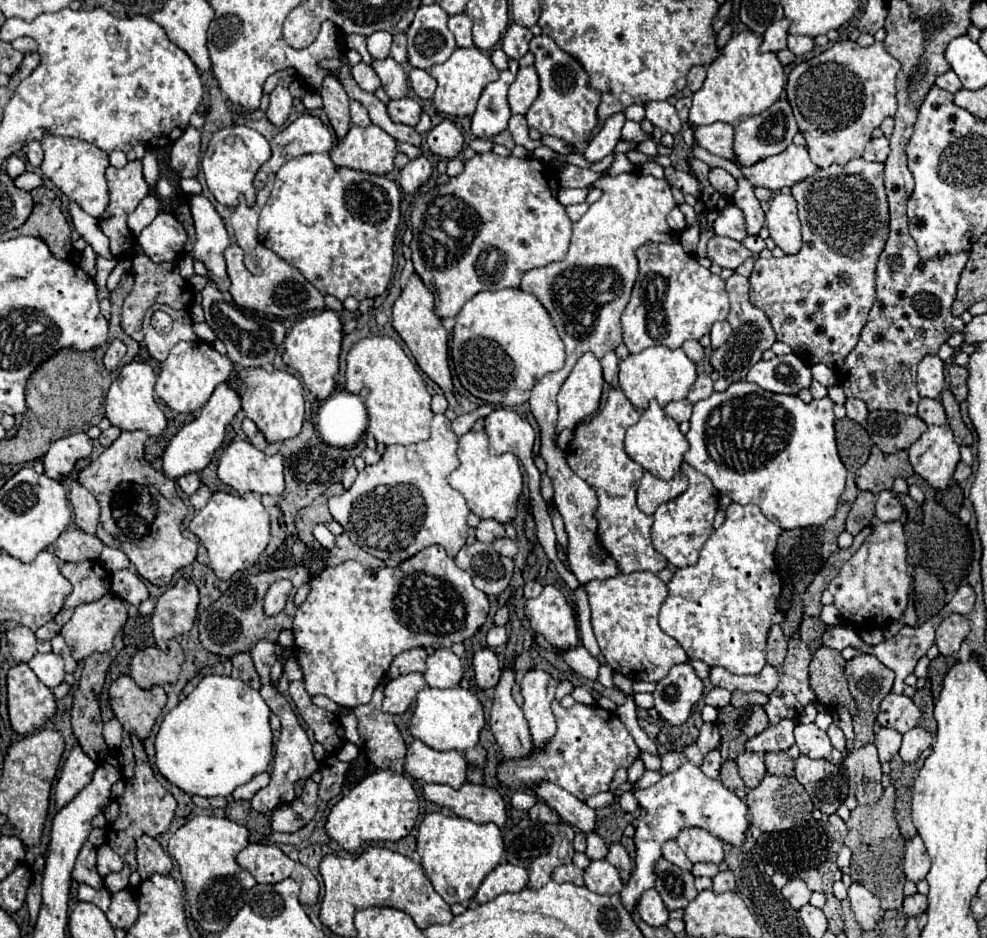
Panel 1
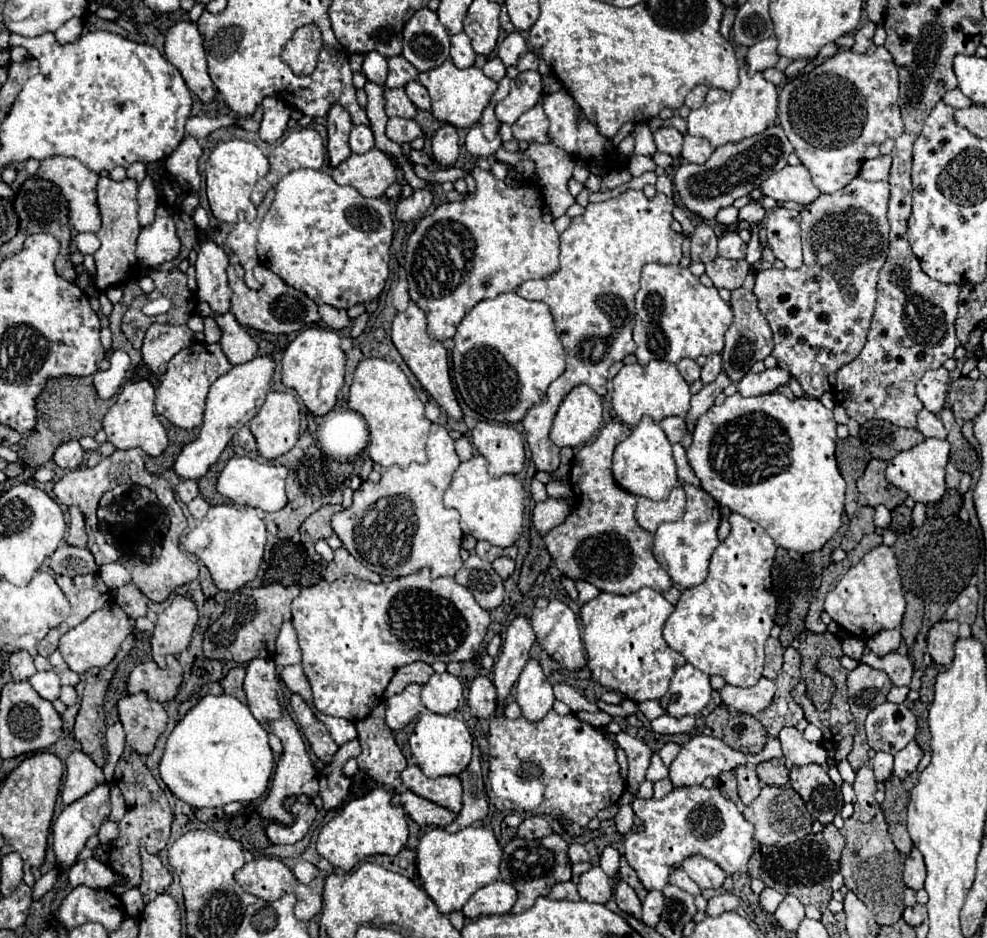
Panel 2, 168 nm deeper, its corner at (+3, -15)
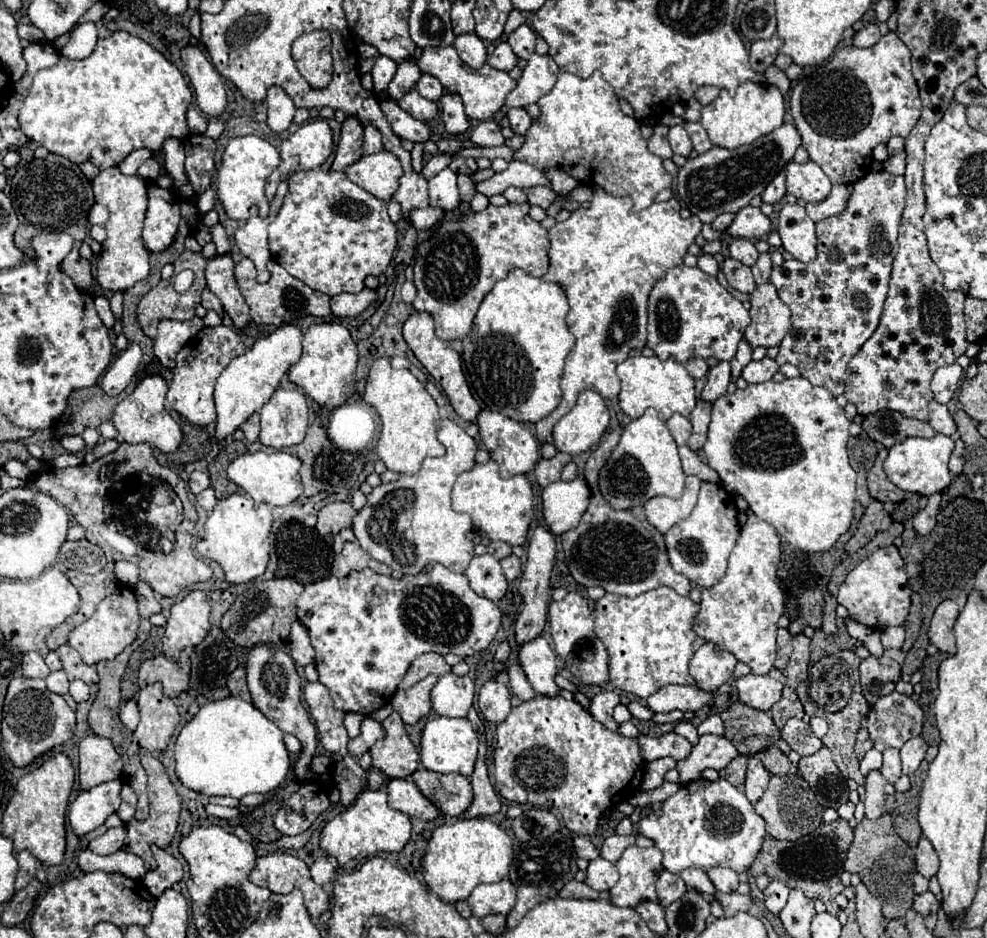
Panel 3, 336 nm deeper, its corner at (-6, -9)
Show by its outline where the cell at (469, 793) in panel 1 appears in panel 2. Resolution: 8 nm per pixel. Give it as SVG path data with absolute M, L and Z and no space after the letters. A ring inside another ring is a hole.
M406 790L404 794L394 794L394 804L404 804L406 812L410 814L410 818L422 826L432 824L432 826L448 826L456 820L456 814L450 812L444 806L438 806L410 790Z

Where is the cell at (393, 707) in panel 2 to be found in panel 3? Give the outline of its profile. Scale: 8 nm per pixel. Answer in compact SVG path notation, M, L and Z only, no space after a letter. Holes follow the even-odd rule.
M427 676L421 682L417 682L415 686L395 692L395 696L391 698L391 706L395 712L401 714L405 724L415 724L419 718L429 714L431 710L429 694L435 682L437 682L437 676Z

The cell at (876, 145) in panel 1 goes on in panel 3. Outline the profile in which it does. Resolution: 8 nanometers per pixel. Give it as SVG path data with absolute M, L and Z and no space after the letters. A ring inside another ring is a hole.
M899 152L885 160L885 172L891 174L905 174L905 152Z

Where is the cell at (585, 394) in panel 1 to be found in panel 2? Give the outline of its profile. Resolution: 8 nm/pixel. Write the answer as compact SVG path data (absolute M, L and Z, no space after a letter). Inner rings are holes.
M578 384L562 400L552 422L550 438L556 446L580 446L590 440L602 424L602 398L588 386Z

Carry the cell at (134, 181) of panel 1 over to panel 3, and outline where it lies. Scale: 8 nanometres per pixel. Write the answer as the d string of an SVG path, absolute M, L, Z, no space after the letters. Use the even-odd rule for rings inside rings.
M107 168L93 178L93 192L95 200L109 208L109 220L105 224L107 240L101 244L103 250L97 266L97 282L105 290L123 292L149 276L149 252L141 242L141 230L147 212L147 186L137 174L125 176L119 172L119 168Z

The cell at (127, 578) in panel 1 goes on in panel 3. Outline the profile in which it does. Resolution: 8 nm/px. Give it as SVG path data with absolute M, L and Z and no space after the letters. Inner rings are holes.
M137 582L135 596L137 596L137 602L139 602L139 614L143 618L149 618L151 614L161 612L161 604L159 604L155 592L151 590L151 586L147 582Z

